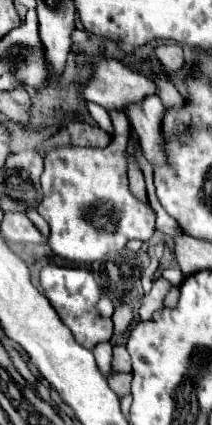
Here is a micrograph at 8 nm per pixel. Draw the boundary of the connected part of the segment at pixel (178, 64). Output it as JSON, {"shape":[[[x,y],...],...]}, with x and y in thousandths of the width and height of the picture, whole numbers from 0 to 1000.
{"shape":[[[792,104],[792,108],[745,108],[736,113],[736,132],[764,146],[764,155],[783,165],[849,165],[868,155],[868,132],[858,132],[858,113],[840,104]]]}

